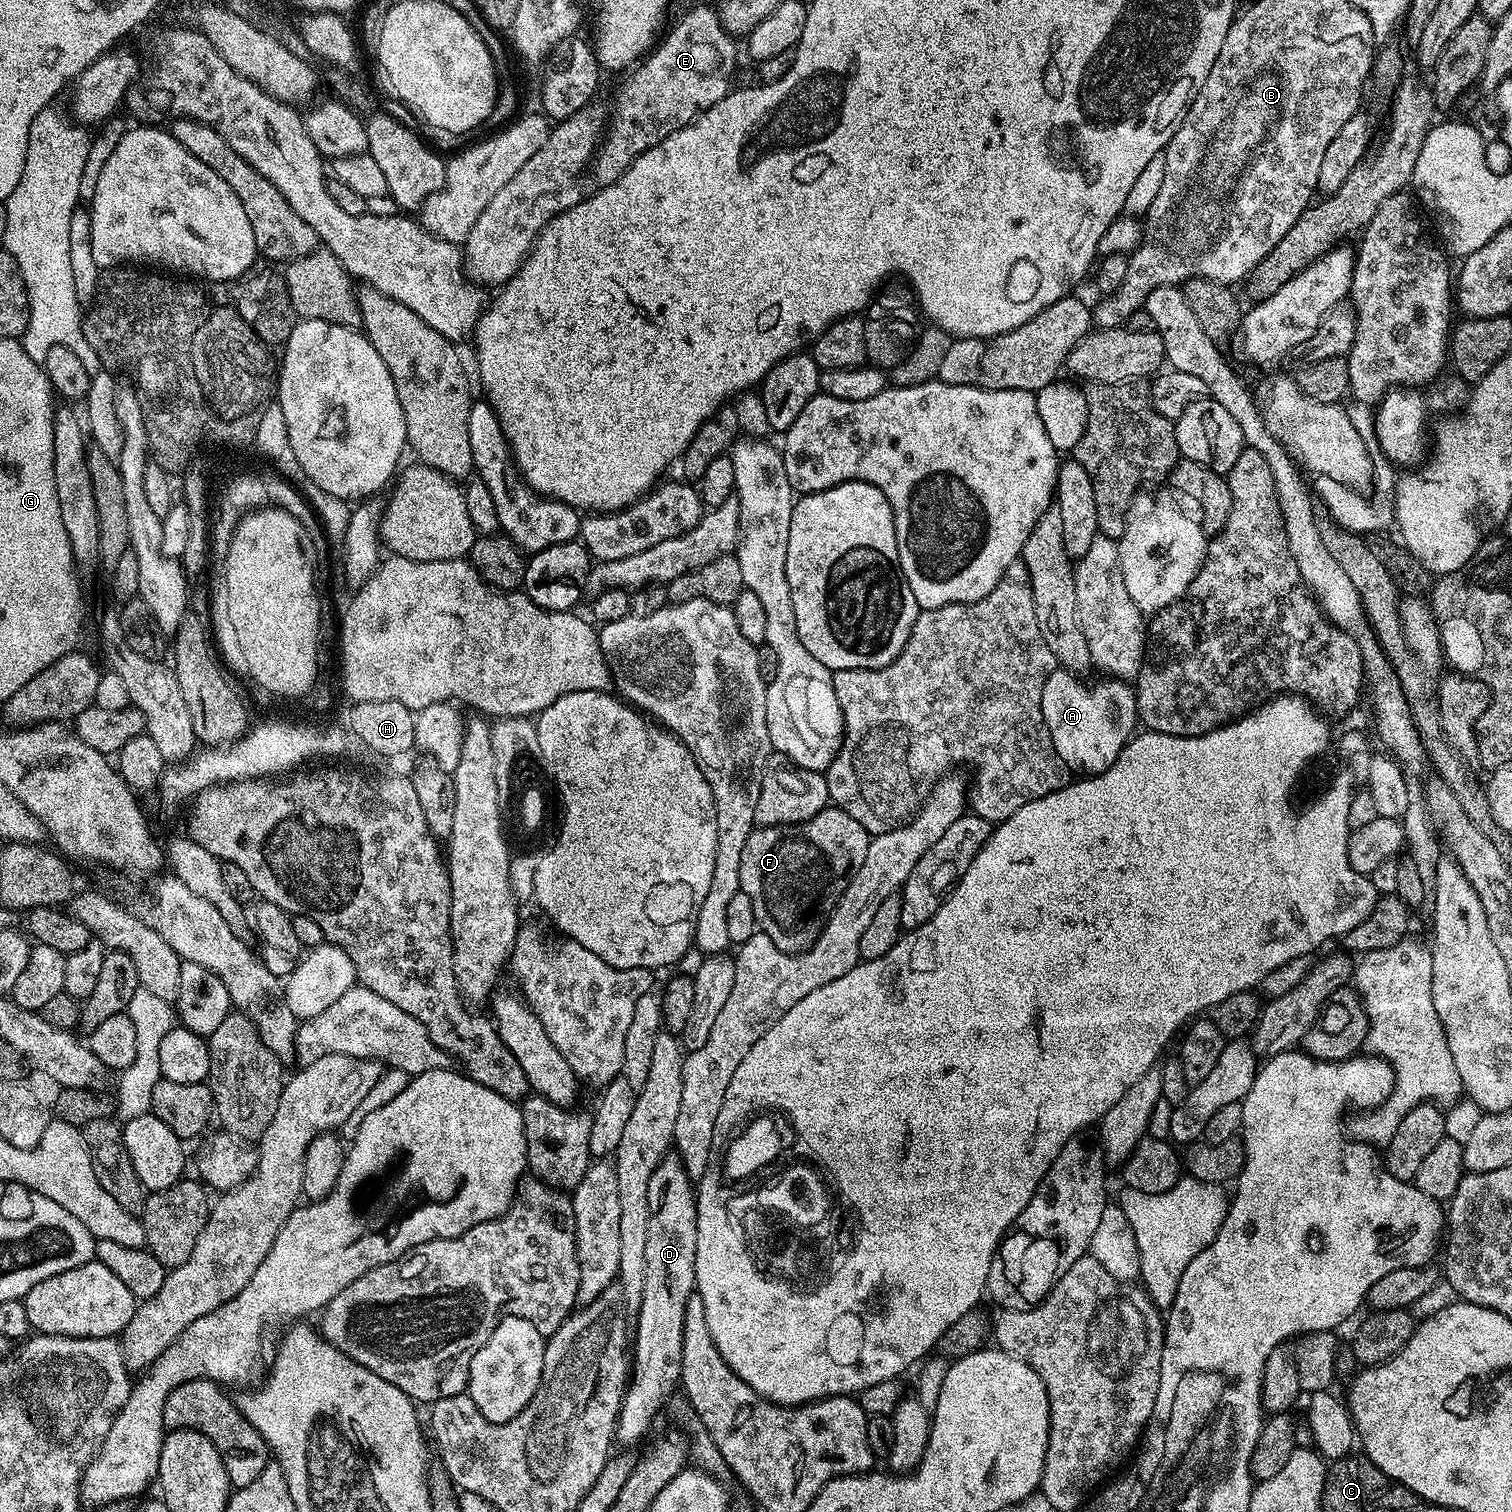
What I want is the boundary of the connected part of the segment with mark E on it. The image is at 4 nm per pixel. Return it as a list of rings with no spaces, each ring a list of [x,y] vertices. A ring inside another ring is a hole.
[[[700,4],[697,8],[690,9],[672,29],[670,28],[667,29],[668,37],[665,40],[663,37],[655,45],[655,48],[635,69],[637,72],[633,76],[626,77],[624,85],[616,92],[616,105],[610,108],[606,131],[590,165],[590,176],[597,180],[597,185],[618,182],[618,178],[622,178],[625,170],[646,150],[662,142],[662,138],[674,134],[674,130],[682,130],[682,126],[699,118],[733,87],[732,71],[736,68],[735,42],[737,41],[733,33],[722,26],[719,11],[715,7],[707,8],[706,5]]]

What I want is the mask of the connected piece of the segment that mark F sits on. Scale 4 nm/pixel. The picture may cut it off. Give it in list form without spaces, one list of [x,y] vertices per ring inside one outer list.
[[[837,806],[823,808],[802,825],[765,824],[752,829],[742,849],[740,890],[750,894],[759,931],[765,932],[783,952],[805,952],[824,929],[825,909],[804,904],[839,904],[848,878],[866,859],[870,834]]]

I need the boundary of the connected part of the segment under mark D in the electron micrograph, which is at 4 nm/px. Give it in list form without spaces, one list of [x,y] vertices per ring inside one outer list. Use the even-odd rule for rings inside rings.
[[[669,1154],[654,1172],[654,1178],[650,1178],[650,1231],[648,1241],[646,1241],[646,1286],[642,1289],[642,1306],[634,1314],[634,1349],[631,1351],[630,1358],[630,1379],[624,1389],[624,1400],[620,1403],[620,1413],[616,1419],[615,1443],[636,1444],[652,1428],[652,1423],[656,1420],[656,1415],[665,1411],[666,1405],[677,1391],[680,1382],[680,1371],[682,1370],[682,1325],[686,1318],[686,1302],[690,1302],[690,1294],[696,1291],[696,1255],[698,1254],[698,1205],[696,1202],[697,1189],[694,1181],[689,1178],[684,1169],[684,1163],[679,1156]]]

